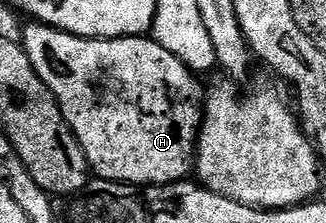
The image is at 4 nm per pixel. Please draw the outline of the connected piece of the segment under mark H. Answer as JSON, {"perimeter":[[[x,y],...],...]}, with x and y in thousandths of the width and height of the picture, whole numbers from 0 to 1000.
{"perimeter":[[[83,103],[64,161],[64,197],[89,247],[89,283],[113,318],[113,336],[150,390],[150,408],[169,430],[184,498],[199,516],[224,605],[248,641],[255,686],[267,704],[276,771],[307,812],[371,812],[383,830],[528,830],[564,807],[589,771],[598,735],[598,659],[610,641],[610,565],[617,556],[617,399],[601,332],[543,247],[518,247],[494,193],[482,193],[460,161],[436,166],[344,166],[307,175],[298,166],[239,166],[221,148],[196,148],[187,130],[166,130],[160,112],[123,112]]]}

